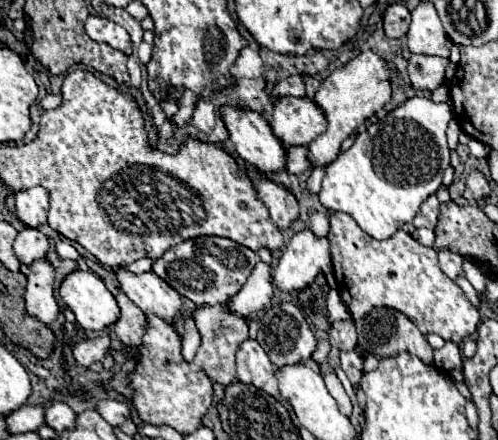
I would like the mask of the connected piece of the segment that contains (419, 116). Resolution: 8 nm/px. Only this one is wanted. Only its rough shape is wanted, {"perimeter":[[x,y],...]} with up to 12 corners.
{"perimeter":[[411,97],[327,167],[319,201],[375,239],[449,167],[451,105]]}

